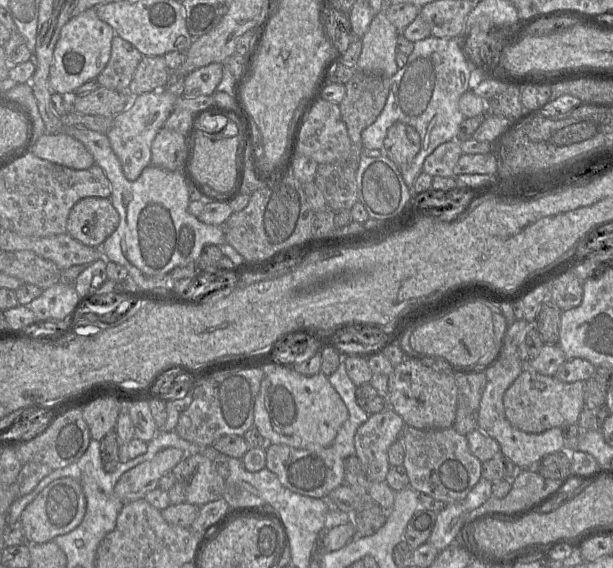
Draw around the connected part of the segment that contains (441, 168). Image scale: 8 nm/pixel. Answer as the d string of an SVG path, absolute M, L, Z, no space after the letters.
M450 140L440 144L423 162L422 171L434 176L452 177L462 155L460 143Z

